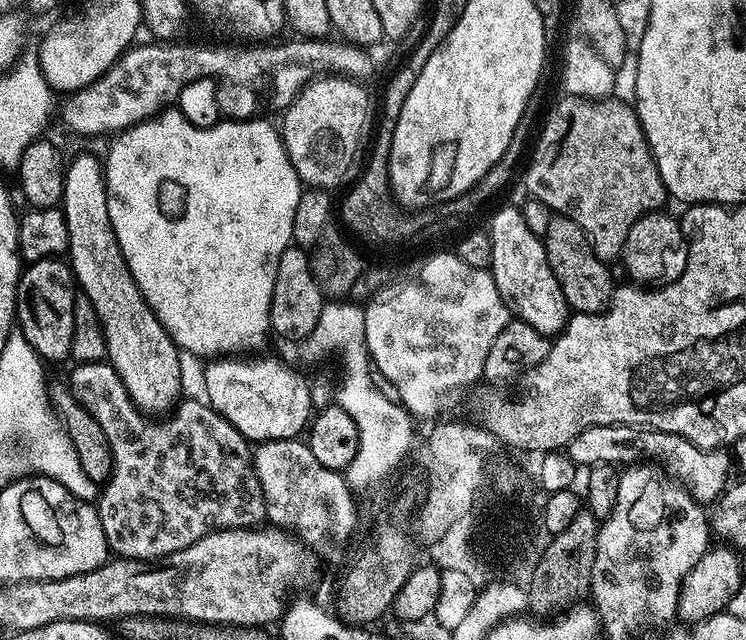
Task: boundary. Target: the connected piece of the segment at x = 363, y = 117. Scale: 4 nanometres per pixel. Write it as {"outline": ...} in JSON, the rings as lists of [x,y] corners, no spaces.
{"outline":[[[321,75],[309,81],[292,104],[283,109],[280,135],[303,185],[332,190],[351,170],[368,124],[368,92],[360,83],[359,79],[345,75]]]}

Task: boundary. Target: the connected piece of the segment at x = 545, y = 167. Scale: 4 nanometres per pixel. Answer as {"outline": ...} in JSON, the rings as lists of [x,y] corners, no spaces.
{"outline":[[[565,95],[563,99],[549,110],[544,129],[540,132],[540,141],[533,152],[531,149],[527,161],[528,173],[524,176],[527,195],[542,202],[552,213],[569,216],[578,222],[597,258],[612,262],[615,256],[617,259],[623,253],[630,226],[634,226],[642,214],[663,209],[664,200],[669,199],[669,194],[658,174],[658,166],[652,157],[644,128],[640,125],[640,117],[631,103],[623,104],[615,98],[595,102],[572,95]]]}

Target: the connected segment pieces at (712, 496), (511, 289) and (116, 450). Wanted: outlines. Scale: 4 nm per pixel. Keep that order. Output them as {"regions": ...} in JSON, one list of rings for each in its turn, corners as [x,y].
{"regions":[[[[615,424],[590,426],[586,430],[582,430],[582,434],[578,434],[568,443],[566,455],[576,466],[582,466],[582,464],[584,464],[583,466],[591,466],[599,463],[620,466],[625,462],[632,462],[637,459],[637,444],[648,455],[645,457],[655,458],[657,461],[663,462],[667,471],[680,480],[692,497],[700,501],[701,505],[708,506],[708,503],[711,505],[713,502],[719,501],[726,487],[724,475],[728,472],[730,460],[727,451],[699,448],[690,443],[685,436],[675,436],[669,432],[640,430],[637,431],[637,436],[632,432],[635,431]]],[[[500,208],[492,216],[492,221],[486,225],[486,231],[490,238],[490,250],[492,251],[492,263],[490,271],[502,298],[508,303],[508,311],[513,317],[538,330],[544,336],[555,337],[564,331],[564,325],[570,319],[570,309],[566,298],[562,294],[562,286],[558,286],[558,278],[554,278],[554,270],[550,270],[550,262],[546,258],[544,241],[539,236],[530,234],[526,226],[526,218],[522,218],[520,208]]],[[[111,363],[76,364],[73,369],[70,387],[76,396],[76,401],[92,415],[94,422],[98,422],[98,426],[102,426],[102,434],[106,434],[108,448],[112,451],[110,478],[103,481],[94,507],[96,513],[100,515],[102,534],[106,534],[108,551],[113,557],[122,560],[161,560],[162,557],[174,554],[178,550],[186,550],[186,546],[194,546],[194,542],[206,538],[211,532],[221,532],[227,528],[255,528],[268,520],[266,498],[262,494],[262,486],[258,482],[256,469],[252,467],[253,449],[250,447],[249,441],[245,440],[243,434],[225,416],[219,416],[215,408],[209,406],[203,399],[200,399],[200,401],[184,398],[167,414],[153,418],[148,412],[141,411],[141,408],[133,402],[122,382],[122,378],[118,378],[118,374],[113,370]]]]}

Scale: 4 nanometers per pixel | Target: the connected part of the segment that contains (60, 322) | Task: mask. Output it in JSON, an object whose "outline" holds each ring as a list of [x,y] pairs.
{"outline":[[[47,256],[45,260],[33,260],[20,273],[20,281],[16,287],[14,320],[26,342],[30,342],[33,350],[45,361],[69,359],[74,342],[74,306],[77,295],[76,276],[72,273],[72,265],[67,259]]]}

